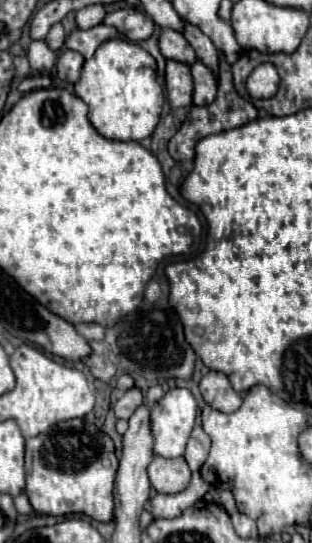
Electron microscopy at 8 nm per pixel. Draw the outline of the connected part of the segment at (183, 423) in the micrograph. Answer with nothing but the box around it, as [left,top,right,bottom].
[150,389,196,457]

